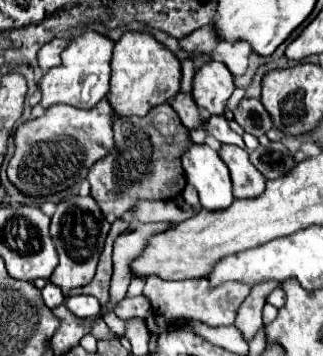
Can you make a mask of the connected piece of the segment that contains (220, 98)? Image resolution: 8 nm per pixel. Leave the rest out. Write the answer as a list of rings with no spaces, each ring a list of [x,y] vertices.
[[[207,62],[193,76],[193,100],[209,114],[223,114],[235,84],[229,68],[223,62]]]

